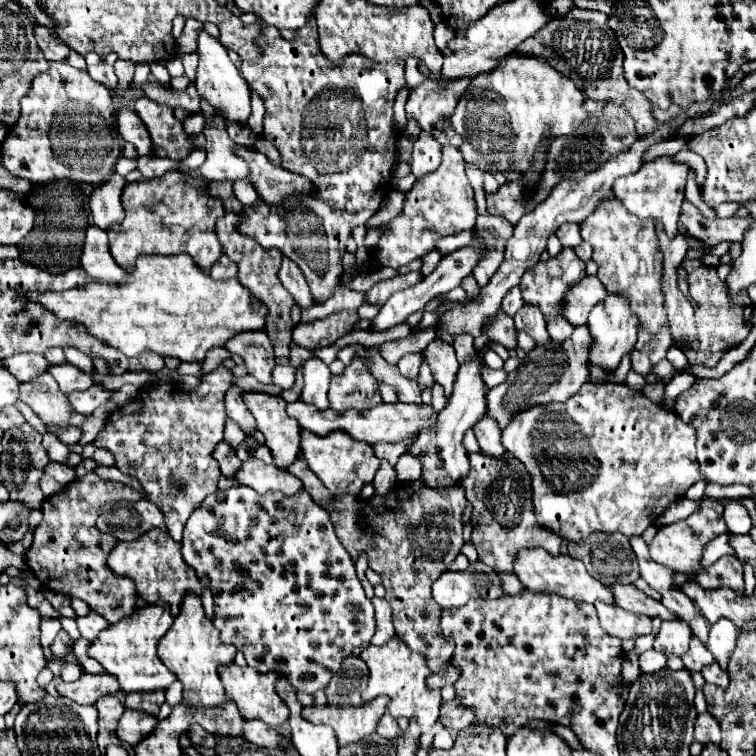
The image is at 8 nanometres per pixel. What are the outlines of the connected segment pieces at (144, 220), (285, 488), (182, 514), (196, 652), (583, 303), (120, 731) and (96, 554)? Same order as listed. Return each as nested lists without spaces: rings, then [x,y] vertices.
[[[171,171],[159,179],[127,183],[123,189],[125,219],[109,233],[111,255],[125,269],[133,271],[139,255],[179,255],[187,253],[195,263],[209,271],[223,255],[215,223],[227,211],[223,201],[209,195],[205,179],[195,179],[183,171]]]
[[[259,459],[243,461],[237,471],[237,481],[255,489],[257,493],[279,491],[287,497],[291,497],[293,493],[299,493],[303,489],[301,479],[297,479],[295,475],[291,475],[275,465],[267,465]]]
[[[217,367],[215,371],[203,375],[203,383],[191,393],[179,393],[175,387],[163,385],[163,387],[143,387],[139,391],[139,397],[133,399],[133,403],[121,407],[111,415],[105,423],[105,429],[99,433],[97,443],[99,447],[107,447],[115,455],[115,465],[141,481],[145,489],[145,497],[153,501],[161,513],[165,515],[167,531],[175,541],[181,541],[181,533],[185,529],[185,523],[193,509],[201,505],[201,501],[217,491],[217,481],[221,477],[221,471],[217,467],[201,467],[201,461],[213,461],[213,451],[219,441],[223,441],[223,429],[225,429],[225,393],[233,385],[233,373],[227,367]]]
[[[189,593],[187,601],[181,605],[181,613],[175,617],[169,633],[165,633],[163,641],[159,641],[159,659],[163,665],[175,673],[175,677],[183,683],[183,701],[187,707],[195,709],[215,709],[229,701],[217,669],[221,665],[231,665],[237,649],[233,645],[225,645],[219,639],[217,629],[209,619],[205,619],[201,599]]]
[[[587,275],[571,289],[571,293],[567,293],[567,309],[563,311],[563,317],[575,327],[585,325],[589,311],[605,297],[607,291],[603,289],[603,283],[597,279],[597,275]]]
[[[125,709],[117,725],[117,737],[129,745],[137,745],[143,737],[147,737],[157,727],[157,723],[159,721],[155,715]]]
[[[89,471],[83,477],[77,477],[59,493],[47,497],[41,505],[43,521],[35,527],[33,543],[25,553],[25,563],[33,575],[43,583],[43,587],[63,593],[67,597],[83,599],[91,611],[103,615],[109,623],[119,623],[123,617],[131,615],[137,607],[135,583],[129,577],[119,577],[111,573],[107,557],[117,545],[113,535],[101,533],[95,525],[101,507],[115,501],[139,501],[139,493],[115,483],[101,479],[95,471]]]

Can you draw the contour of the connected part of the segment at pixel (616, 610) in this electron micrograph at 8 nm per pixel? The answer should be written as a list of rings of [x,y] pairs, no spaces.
[[[601,601],[595,603],[601,627],[619,639],[635,639],[637,635],[637,623],[639,623],[639,615],[635,613],[627,613],[621,607],[609,607]]]

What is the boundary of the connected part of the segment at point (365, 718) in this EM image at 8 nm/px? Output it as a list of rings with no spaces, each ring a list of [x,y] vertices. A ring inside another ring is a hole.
[[[377,697],[375,701],[363,703],[361,707],[325,707],[325,709],[313,709],[305,707],[303,717],[311,723],[323,723],[333,727],[339,747],[347,747],[351,743],[359,743],[363,737],[371,735],[387,711],[387,697]]]

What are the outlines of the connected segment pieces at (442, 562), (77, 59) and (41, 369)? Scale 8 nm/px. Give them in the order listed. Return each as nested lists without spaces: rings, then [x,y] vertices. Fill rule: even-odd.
[[[415,481],[411,485],[397,485],[387,499],[371,497],[363,503],[353,497],[335,497],[335,509],[331,513],[335,533],[349,555],[357,559],[359,551],[367,551],[369,567],[381,575],[387,603],[393,609],[397,637],[407,645],[407,649],[425,655],[427,667],[433,673],[449,663],[455,647],[447,647],[447,641],[441,635],[441,607],[431,597],[431,585],[447,571],[465,543],[465,503],[467,499],[461,485],[455,485],[455,489],[427,489]],[[359,513],[365,513],[365,531],[359,529]]]
[[[35,25],[35,35],[37,35],[37,43],[43,51],[43,55],[49,59],[49,61],[63,61],[63,63],[69,63],[69,65],[75,65],[75,67],[81,67],[85,69],[85,59],[71,51],[69,47],[65,47],[63,43],[59,41],[51,41],[49,39],[49,33],[45,29],[41,29],[41,25]]]
[[[19,353],[19,355],[11,355],[3,361],[11,373],[15,373],[15,377],[19,377],[21,383],[47,373],[47,369],[51,367],[51,363],[45,359],[45,355],[39,353]]]

